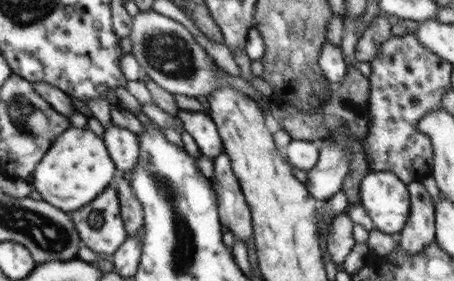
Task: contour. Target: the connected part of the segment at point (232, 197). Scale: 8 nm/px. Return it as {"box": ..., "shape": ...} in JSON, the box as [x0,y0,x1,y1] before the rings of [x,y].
{"box":[210,151,254,247],"shape":[[[223,151],[213,159],[213,165],[214,175],[210,182],[217,197],[219,221],[248,247],[250,239],[254,239],[251,211],[228,154]]]}

